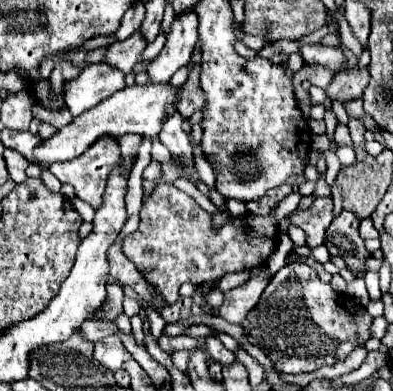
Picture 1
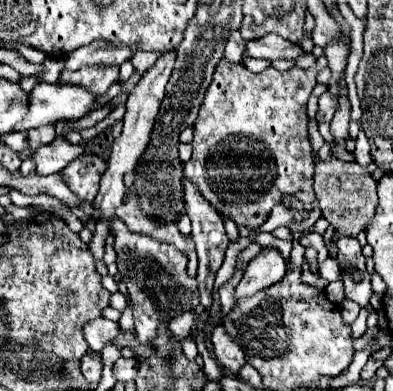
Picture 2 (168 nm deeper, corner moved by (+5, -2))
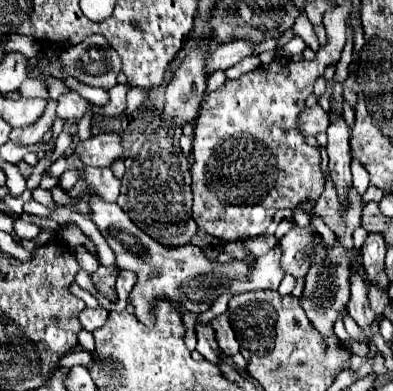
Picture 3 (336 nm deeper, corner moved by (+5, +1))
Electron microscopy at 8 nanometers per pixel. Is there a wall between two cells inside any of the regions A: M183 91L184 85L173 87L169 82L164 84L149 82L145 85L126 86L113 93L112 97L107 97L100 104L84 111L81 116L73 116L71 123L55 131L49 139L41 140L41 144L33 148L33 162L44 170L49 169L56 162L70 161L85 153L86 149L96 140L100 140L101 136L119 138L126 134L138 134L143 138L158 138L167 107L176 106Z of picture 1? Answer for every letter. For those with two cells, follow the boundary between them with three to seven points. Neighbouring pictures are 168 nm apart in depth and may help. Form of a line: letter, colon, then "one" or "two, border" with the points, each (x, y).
A: one

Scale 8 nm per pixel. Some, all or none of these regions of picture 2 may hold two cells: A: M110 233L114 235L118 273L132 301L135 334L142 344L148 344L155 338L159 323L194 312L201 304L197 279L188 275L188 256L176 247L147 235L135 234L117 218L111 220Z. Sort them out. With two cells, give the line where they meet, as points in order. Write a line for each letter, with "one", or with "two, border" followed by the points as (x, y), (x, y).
A: one

